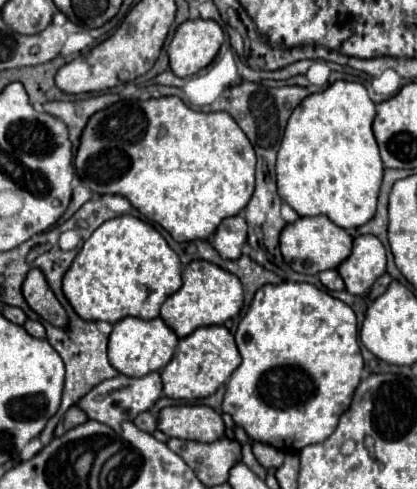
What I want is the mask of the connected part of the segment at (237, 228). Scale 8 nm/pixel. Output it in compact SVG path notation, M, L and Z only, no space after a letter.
M242 214L222 220L212 238L212 246L216 248L216 252L228 260L240 258L244 242L246 242L246 220Z

